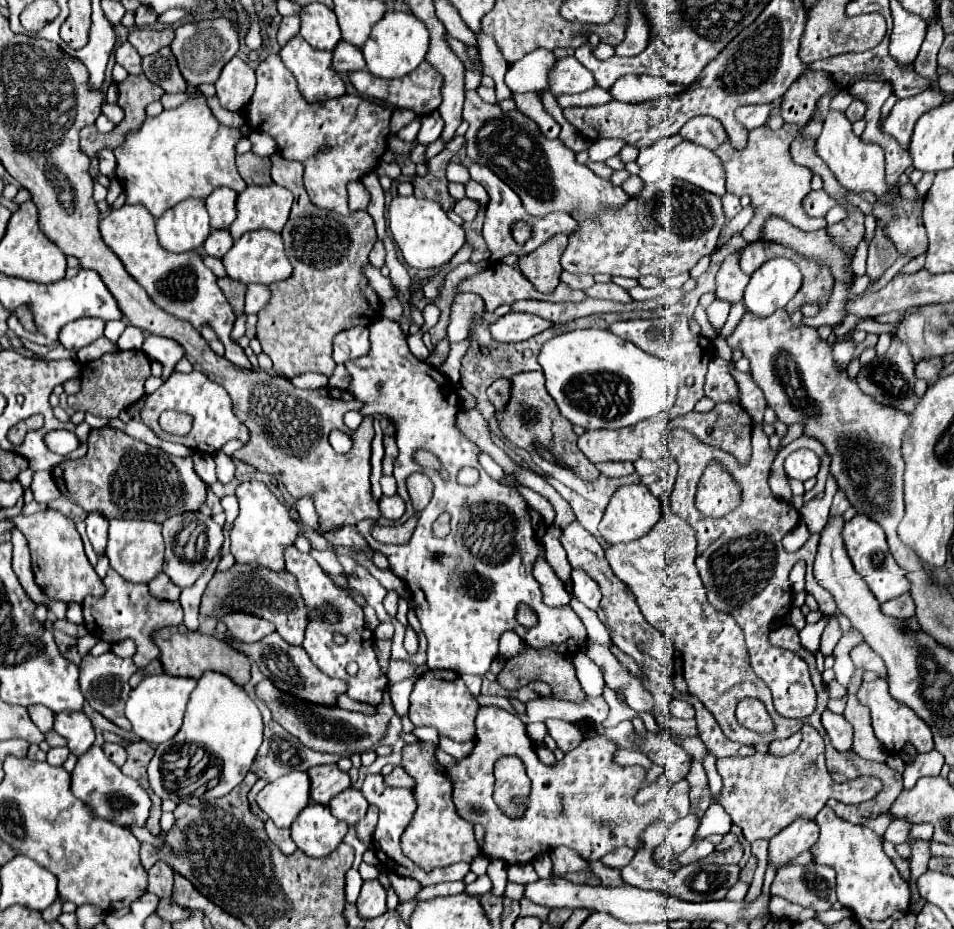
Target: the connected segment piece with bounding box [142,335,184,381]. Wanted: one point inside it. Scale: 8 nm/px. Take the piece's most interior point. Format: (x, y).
(168, 352)

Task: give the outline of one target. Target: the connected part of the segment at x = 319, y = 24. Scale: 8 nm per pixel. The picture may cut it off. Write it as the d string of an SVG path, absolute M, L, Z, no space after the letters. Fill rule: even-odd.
M322 3L304 5L300 11L300 19L302 19L300 35L314 49L332 51L338 45L338 41L342 39L334 11Z

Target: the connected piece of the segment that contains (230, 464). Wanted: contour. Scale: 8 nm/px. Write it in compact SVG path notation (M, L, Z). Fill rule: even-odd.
M220 451L220 453L214 453L214 461L216 461L216 475L218 475L218 481L220 481L220 483L232 481L232 477L234 477L234 473L236 473L234 459L228 457L224 451Z

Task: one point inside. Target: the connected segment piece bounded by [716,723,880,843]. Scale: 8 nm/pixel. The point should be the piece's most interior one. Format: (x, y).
(762, 794)

